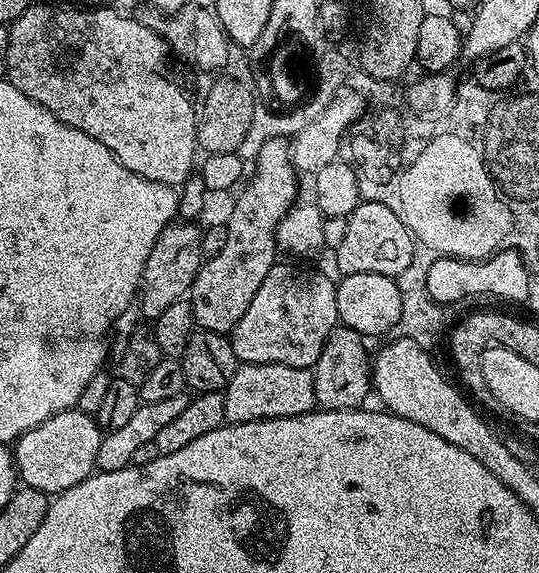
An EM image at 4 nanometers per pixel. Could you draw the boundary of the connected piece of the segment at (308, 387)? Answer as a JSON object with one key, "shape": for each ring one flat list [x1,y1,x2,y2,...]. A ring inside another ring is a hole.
{"shape":[[282,363,237,364,230,383,222,392,226,403,224,420,230,425,297,417,317,408,312,369,286,367]]}

